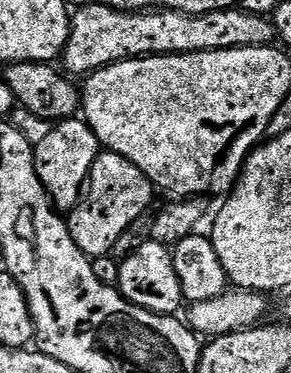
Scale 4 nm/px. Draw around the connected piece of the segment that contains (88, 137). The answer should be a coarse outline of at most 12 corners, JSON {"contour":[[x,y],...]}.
{"contour":[[66,119],[34,148],[45,194],[72,211],[103,146]]}

